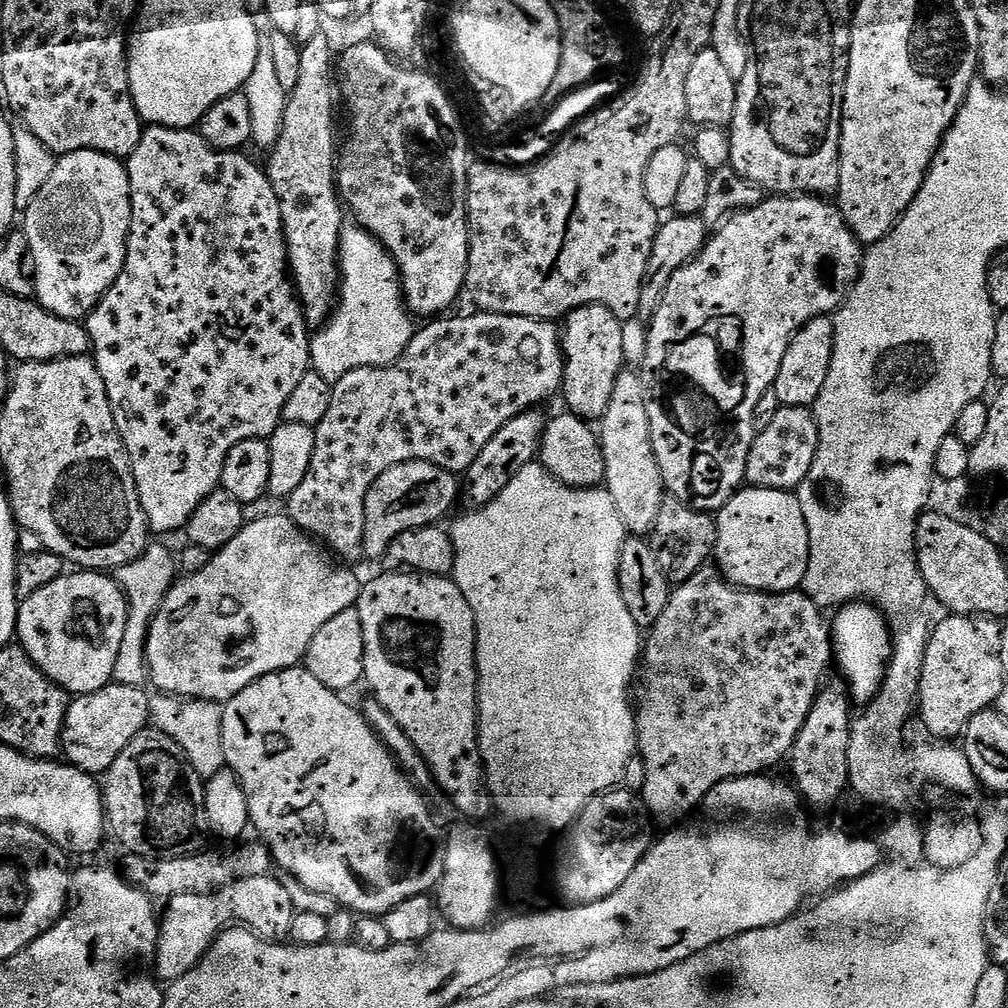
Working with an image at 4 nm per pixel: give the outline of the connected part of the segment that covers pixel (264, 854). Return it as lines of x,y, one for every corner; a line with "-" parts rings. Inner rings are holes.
241,843
239,846
229,847
232,848
229,852
201,850
195,856
166,858
165,860
142,858
141,856
128,854
125,855
122,875
129,884
133,884
138,890
145,892
154,902
167,902
178,894
217,892
220,888
225,888
226,885
233,884
236,880
258,878
259,876
269,875
273,871
272,853
263,843
255,843

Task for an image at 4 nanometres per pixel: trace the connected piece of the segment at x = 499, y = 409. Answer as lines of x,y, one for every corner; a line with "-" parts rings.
479,310
473,311
473,316
452,316
447,318
436,318
428,324
424,329
417,331
411,342
406,346
404,353
399,356
392,364
387,364
384,368
352,368
347,372
342,379
335,381
332,384
332,397
330,398
330,410
326,410
326,418
322,418
322,422
316,425
316,441
314,442
314,458
310,458
310,470
306,470
306,478
302,478
302,486
298,486
298,490
294,490
294,494
290,494
286,501
286,514
290,519
296,523
302,531
307,532
309,536
315,538
321,545
327,546
337,557
341,556
341,561
352,562
348,560
361,559
364,556
364,527
366,526
366,494
370,490
370,486
374,486
374,482
378,482
378,478
382,478
382,474
386,474
386,470
390,470
394,466
399,464
405,464
406,462
426,462
427,464
433,464
438,466
442,470
451,472
453,474
467,473
468,467
474,462
474,458
478,458
478,454
482,454
482,449
486,446
486,442
490,442
490,438
494,438
494,434
498,434
498,430
502,430
502,426
506,426
506,422
510,422
510,418
518,418
518,414
523,412
531,412
543,400
548,400
552,395
561,391
564,383
564,349
562,347
562,332
559,327
553,321
550,320
535,320
534,318
518,318
517,316
507,316
506,314
494,314
493,312
482,312

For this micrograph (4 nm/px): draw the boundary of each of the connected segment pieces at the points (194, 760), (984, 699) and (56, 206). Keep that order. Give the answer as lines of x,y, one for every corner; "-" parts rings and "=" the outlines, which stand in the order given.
156,694
150,699
151,727
178,742
182,754
186,754
201,778
218,774
226,767
222,750
223,713
223,707
214,700
187,700
185,696
167,694
=
945,615
940,625
928,633
928,645
922,662
918,720
924,723
929,737
940,742
952,742
963,737
974,714
989,711
998,694
1006,686
1002,670
1002,634
1005,629
999,619
990,616
=
94,150
59,157
46,186
22,212
22,231
32,255
35,301
58,318
83,321
122,274
131,221
132,195
123,159

